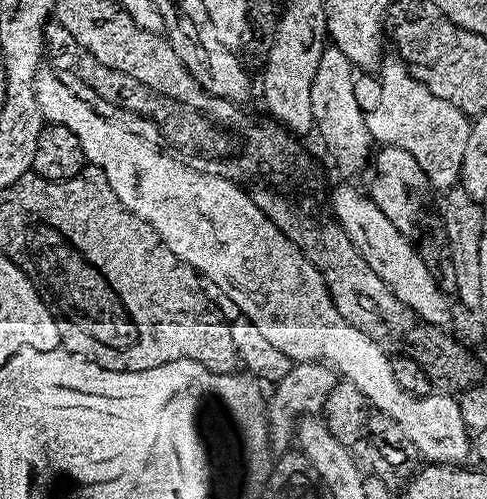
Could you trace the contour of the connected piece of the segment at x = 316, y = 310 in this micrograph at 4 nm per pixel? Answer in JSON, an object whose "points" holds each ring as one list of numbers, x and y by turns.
{"points":[[42,68,40,72,38,72,33,86,35,87,35,99,41,108,42,118,44,118,46,122,54,125,62,125,63,127,68,127,70,131,75,131,75,135,79,138,79,143,85,152,86,162,101,168,103,175,107,175,107,179,115,191,115,195,119,195,121,202,124,203,132,213,139,215,147,223,151,223,155,232,157,232,163,239,163,243,167,243,167,247,171,247,171,251,175,251,175,255,179,255,179,259,183,259,189,266,197,270,198,274,200,274,206,282,214,281,214,283,217,284,218,287,221,288,243,312,245,312,242,313,244,320,255,323,255,327,259,327,259,332,262,333,272,345,279,347,279,351,283,351,283,355,287,355,290,362,300,363,303,361,320,361,328,365,334,372,337,372,344,380,355,384,360,393,365,397,366,402,374,410,383,412,385,415,391,417,391,419,395,419,396,423,401,426,402,430,404,430,407,439,411,441,412,445,415,447,416,452,421,457,422,455,425,457,424,460,427,460,432,464,452,465,461,465,466,462,464,460,468,455,469,457,471,455,471,435,467,425,463,421,463,417,461,417,458,400,452,394,443,391,435,391,427,396,421,397,413,396,409,392,405,392,403,388,400,387,399,383,397,383,397,379,395,379,393,369,391,368,390,354,382,348,381,345,375,343,369,335,363,334,363,331,357,327,352,327,351,323,349,323,347,319,344,319,343,315,339,315,339,311,333,305,333,300,329,294,329,288,325,285,325,280,323,279,321,272,318,271,307,258,305,258,305,254,302,253,293,242,288,241,288,239,279,232,275,227,275,223,271,223,271,219,267,219,263,215,263,211,259,211,259,207,253,202,252,196,250,196,248,192,244,193,239,187,240,184,231,183,228,178,222,175,203,173,200,169,190,169,184,161,178,161,176,157,171,157,167,153,162,153,160,149,156,149,154,145,147,143,139,135,127,131,123,126,117,125,113,121,108,121,106,117,99,116,91,106,87,103,83,103,83,99,79,99,75,95,75,91,71,91,71,87,67,87,60,81,52,68]]}

